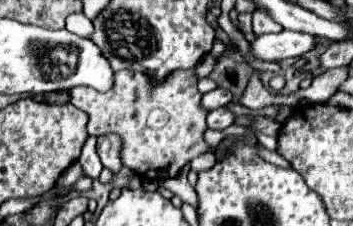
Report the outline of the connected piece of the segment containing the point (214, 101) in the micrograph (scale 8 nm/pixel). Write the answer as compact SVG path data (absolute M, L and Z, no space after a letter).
M216 88L216 90L212 90L212 92L208 92L208 94L202 96L202 108L206 108L206 110L222 108L222 106L226 106L230 100L232 100L232 96L230 96L228 90Z

